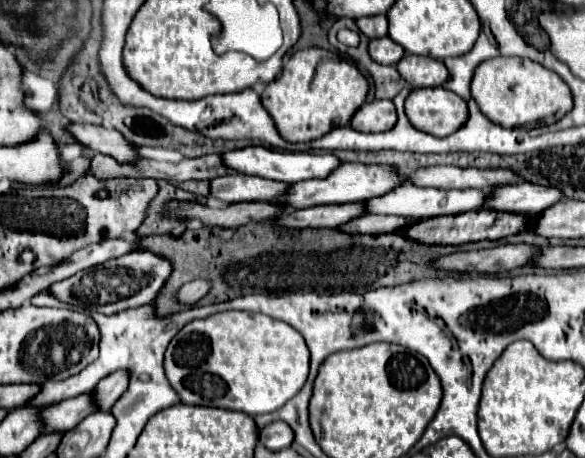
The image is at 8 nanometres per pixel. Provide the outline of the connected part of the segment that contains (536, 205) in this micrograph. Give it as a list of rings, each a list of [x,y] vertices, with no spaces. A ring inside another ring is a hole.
[[[513,183],[505,187],[497,187],[493,195],[485,201],[485,207],[495,211],[509,211],[509,213],[541,213],[545,207],[561,201],[563,195],[557,187],[545,187],[535,183]]]

